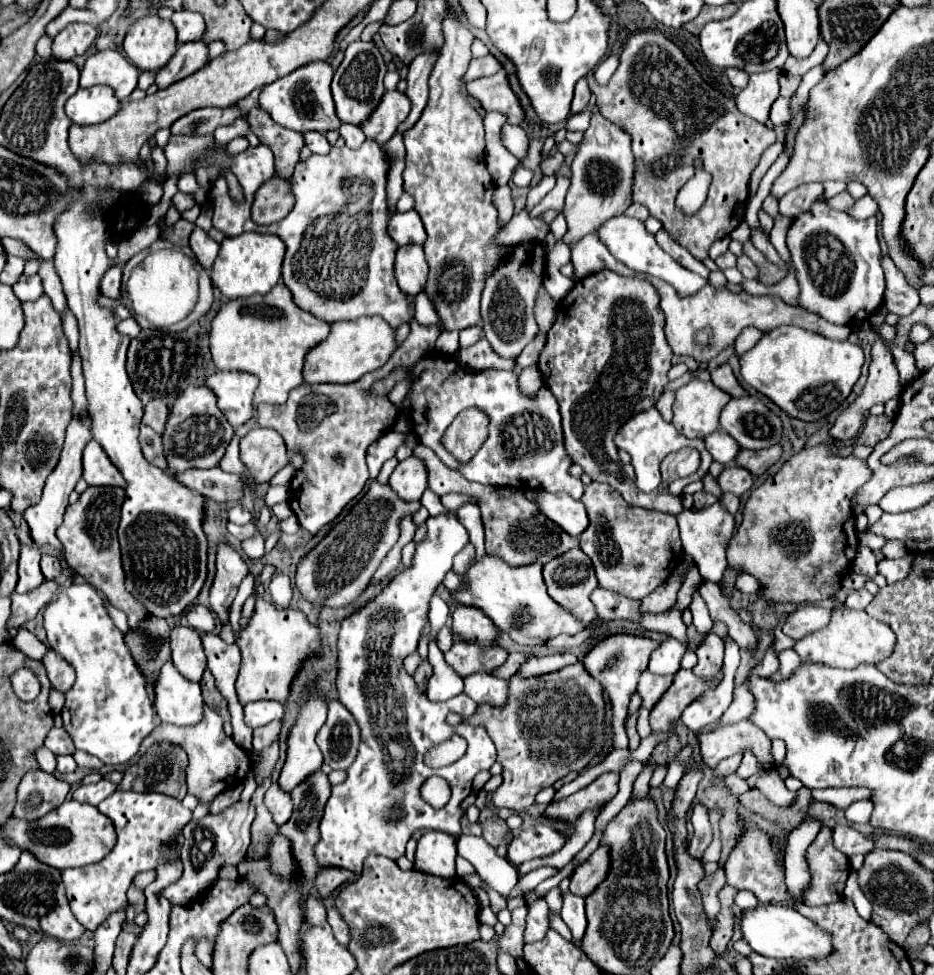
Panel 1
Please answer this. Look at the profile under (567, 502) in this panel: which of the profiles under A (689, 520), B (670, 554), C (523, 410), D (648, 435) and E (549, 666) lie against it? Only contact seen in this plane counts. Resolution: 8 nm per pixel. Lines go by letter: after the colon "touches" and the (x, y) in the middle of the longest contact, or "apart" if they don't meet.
A: apart
B: touches (587, 517)
C: touches (559, 491)
D: apart
E: apart

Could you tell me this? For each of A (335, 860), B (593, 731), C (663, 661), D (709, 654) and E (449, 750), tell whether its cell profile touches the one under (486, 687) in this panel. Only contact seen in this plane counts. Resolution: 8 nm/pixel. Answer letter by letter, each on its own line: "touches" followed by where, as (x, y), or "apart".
A: touches (471, 698)
B: touches (503, 704)
C: apart
D: apart
E: apart

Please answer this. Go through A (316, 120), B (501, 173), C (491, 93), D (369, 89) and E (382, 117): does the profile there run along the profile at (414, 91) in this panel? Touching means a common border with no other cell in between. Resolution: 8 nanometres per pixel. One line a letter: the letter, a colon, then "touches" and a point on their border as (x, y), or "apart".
A: apart
B: apart
C: apart
D: apart
E: touches (409, 110)

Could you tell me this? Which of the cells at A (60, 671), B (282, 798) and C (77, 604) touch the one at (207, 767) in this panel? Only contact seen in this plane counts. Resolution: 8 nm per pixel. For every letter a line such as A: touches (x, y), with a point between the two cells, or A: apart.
A: apart
B: apart
C: touches (145, 737)

